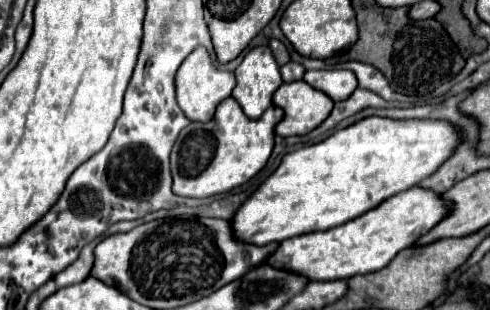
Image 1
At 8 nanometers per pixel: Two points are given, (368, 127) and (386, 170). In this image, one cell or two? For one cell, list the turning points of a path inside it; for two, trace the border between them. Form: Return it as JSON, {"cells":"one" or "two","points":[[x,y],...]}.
{"cells":"one","points":[[388,162]]}

